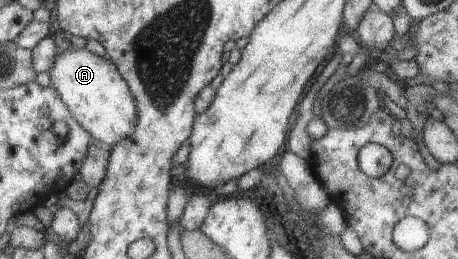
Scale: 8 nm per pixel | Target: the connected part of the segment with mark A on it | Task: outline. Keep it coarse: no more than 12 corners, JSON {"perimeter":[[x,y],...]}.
{"perimeter":[[71,47],[50,76],[82,126],[112,148],[137,127],[110,58]]}

